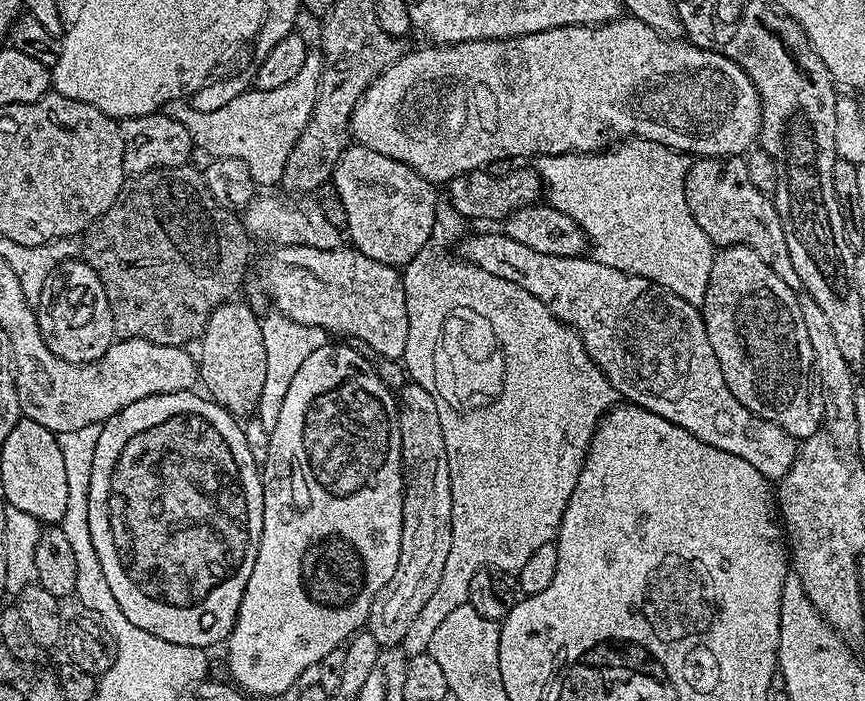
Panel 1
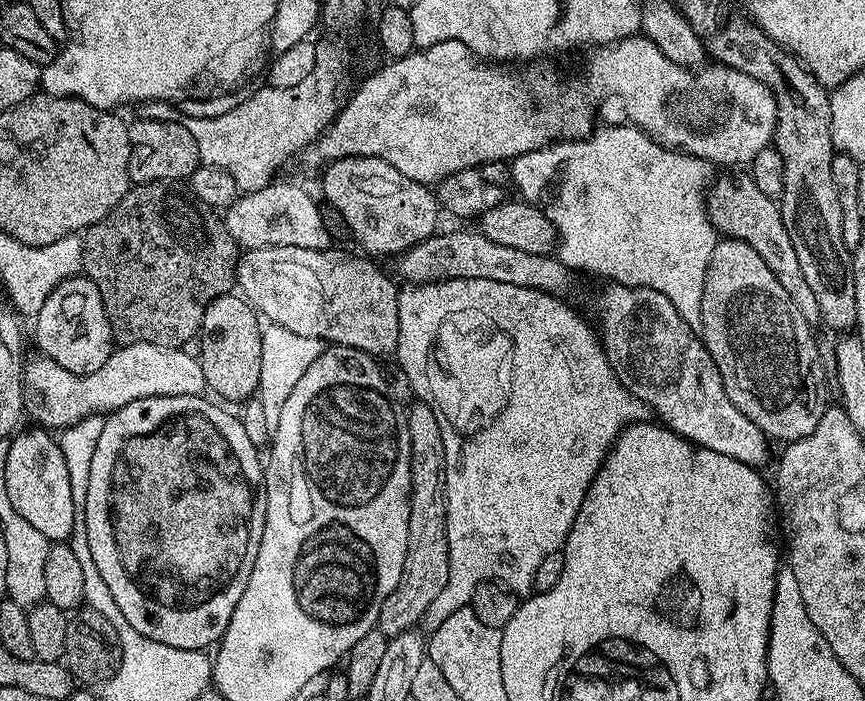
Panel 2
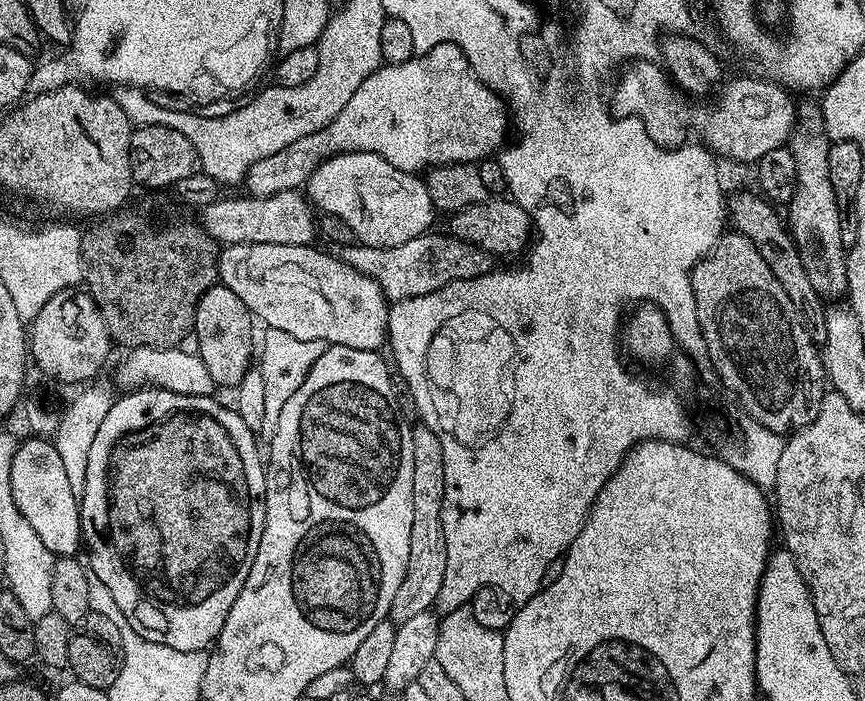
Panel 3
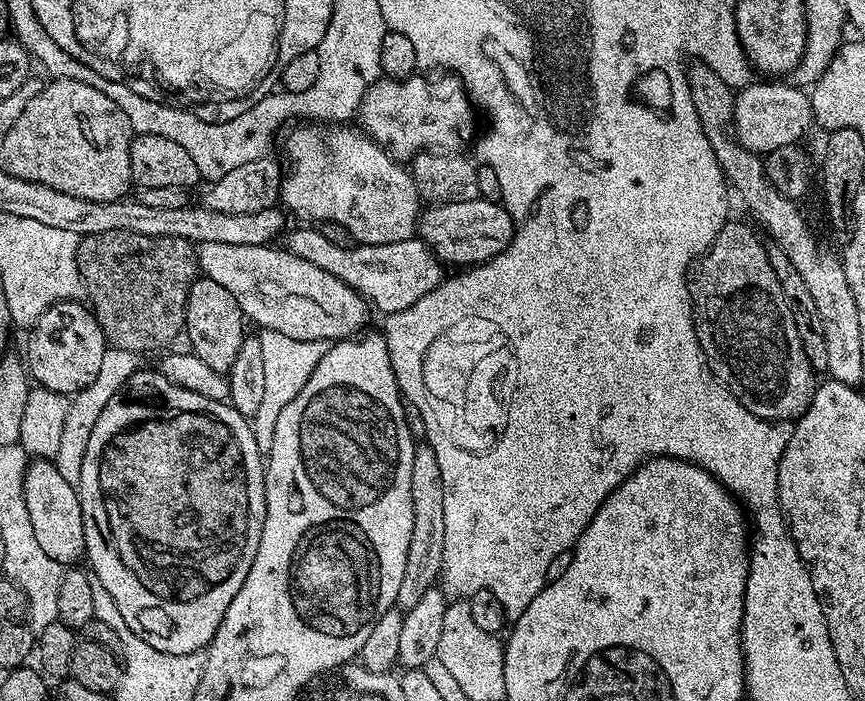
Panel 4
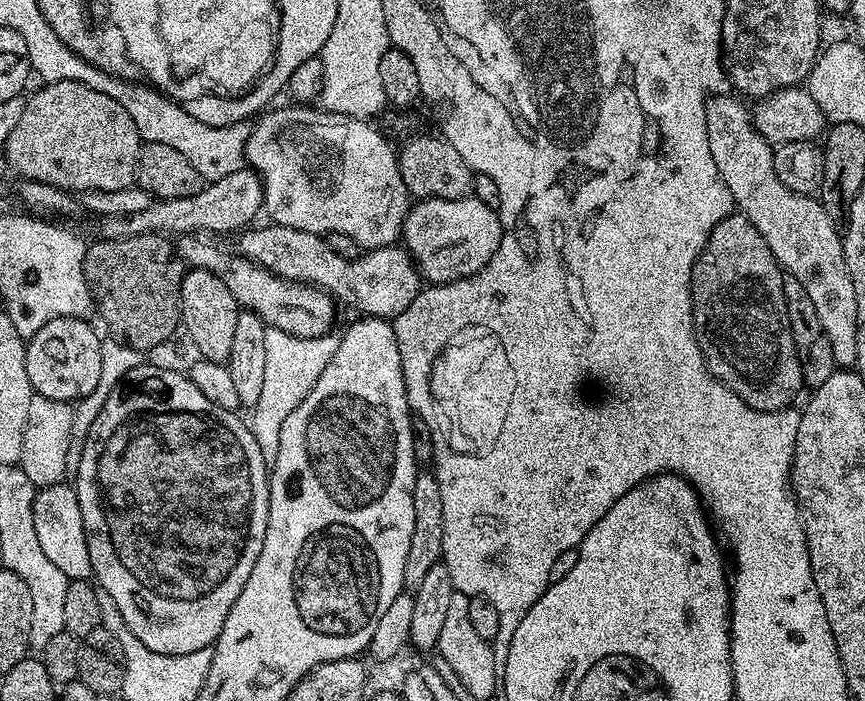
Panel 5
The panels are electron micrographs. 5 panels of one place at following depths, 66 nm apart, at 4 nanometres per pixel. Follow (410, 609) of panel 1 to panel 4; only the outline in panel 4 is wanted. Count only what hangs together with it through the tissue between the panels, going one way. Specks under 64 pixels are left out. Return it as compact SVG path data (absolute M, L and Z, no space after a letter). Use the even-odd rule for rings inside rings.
M427 442L417 443L414 450L414 462L410 466L410 498L414 510L414 530L410 530L406 574L402 574L402 586L398 586L395 603L395 607L400 610L417 606L422 594L439 581L442 570L442 546L446 542L446 522L442 514L442 474L438 470L438 458L434 458L434 450Z

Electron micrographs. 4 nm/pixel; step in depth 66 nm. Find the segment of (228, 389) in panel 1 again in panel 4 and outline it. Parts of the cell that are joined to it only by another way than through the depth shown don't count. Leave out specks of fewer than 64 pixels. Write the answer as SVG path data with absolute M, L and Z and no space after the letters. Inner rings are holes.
M198 278L192 283L192 289L186 302L186 318L184 332L192 345L190 351L193 356L202 358L210 370L228 373L234 366L238 350L246 337L246 319L238 306L238 301L223 286L207 278Z

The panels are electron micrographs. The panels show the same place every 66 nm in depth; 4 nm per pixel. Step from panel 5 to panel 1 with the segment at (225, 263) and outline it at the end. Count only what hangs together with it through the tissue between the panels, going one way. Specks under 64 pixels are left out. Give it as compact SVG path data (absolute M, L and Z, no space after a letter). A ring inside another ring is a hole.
M284 246L273 249L264 268L267 295L276 304L281 315L300 325L314 325L330 334L344 334L346 338L368 344L379 354L401 359L406 350L409 319L403 275L391 264L368 258L352 246L316 249L316 247Z

